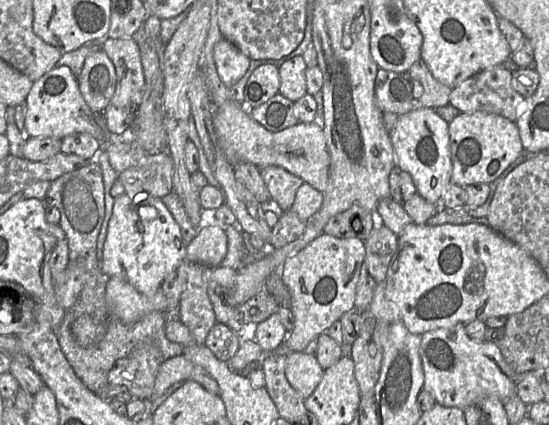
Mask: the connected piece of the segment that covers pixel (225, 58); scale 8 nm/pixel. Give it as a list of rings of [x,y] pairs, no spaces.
[[[224,37],[213,50],[216,70],[226,86],[235,84],[247,71],[251,59]]]

